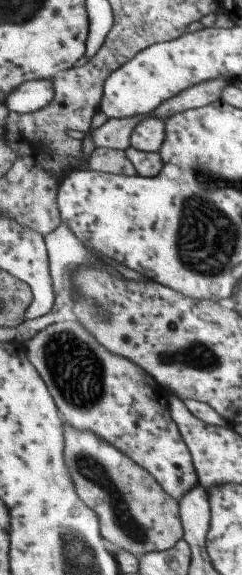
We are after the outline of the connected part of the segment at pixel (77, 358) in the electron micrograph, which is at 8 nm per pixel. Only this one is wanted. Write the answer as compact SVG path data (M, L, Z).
M77 318L50 324L25 344L28 348L30 363L43 376L52 397L69 425L82 431L94 431L104 441L124 451L130 459L134 459L143 469L154 475L154 479L174 499L180 500L186 497L198 485L199 475L196 473L190 448L184 441L176 420L170 415L172 395L150 373L146 373L134 361L108 351Z

